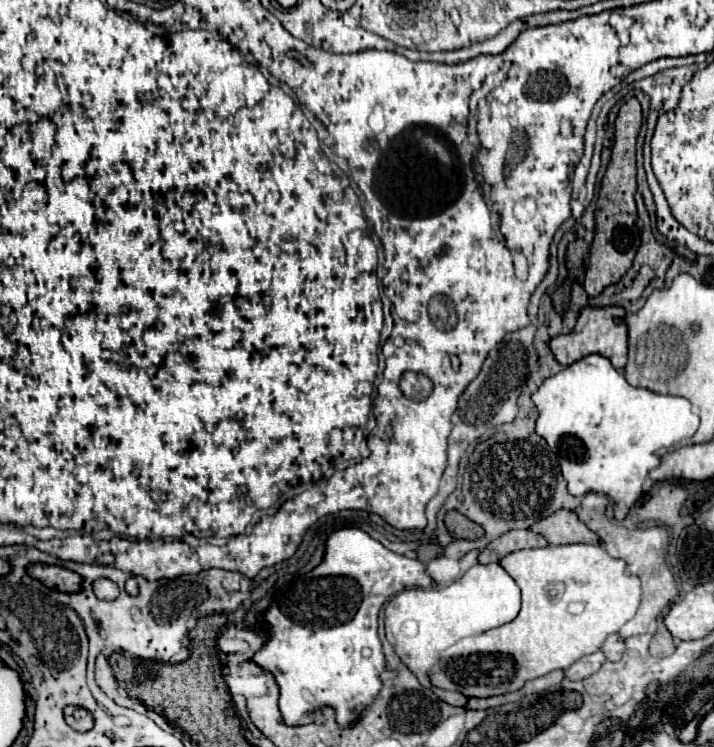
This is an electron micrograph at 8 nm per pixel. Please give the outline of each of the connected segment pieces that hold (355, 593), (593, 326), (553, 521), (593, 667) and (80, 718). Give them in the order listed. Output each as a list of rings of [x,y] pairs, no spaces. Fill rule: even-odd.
[[[345,527],[333,531],[327,537],[323,561],[305,575],[303,585],[305,587],[299,589],[301,595],[273,599],[269,609],[261,613],[257,623],[251,627],[267,629],[267,643],[253,655],[253,663],[275,677],[275,683],[279,687],[281,721],[285,725],[309,725],[311,721],[319,721],[319,713],[323,707],[331,707],[335,709],[337,723],[345,727],[373,703],[381,689],[379,675],[385,669],[383,647],[377,637],[377,615],[381,605],[391,595],[403,589],[433,587],[433,579],[425,575],[425,565],[421,561],[385,549],[379,541],[371,539],[361,529]]]
[[[585,307],[585,309],[581,309],[575,329],[567,335],[557,335],[549,341],[549,347],[555,355],[555,359],[563,367],[567,367],[585,355],[599,353],[599,355],[607,357],[617,371],[623,371],[623,367],[627,363],[627,329],[625,329],[625,323],[621,321],[623,317],[625,317],[623,307]]]
[[[559,509],[553,515],[537,521],[531,531],[543,535],[551,545],[567,545],[567,543],[589,543],[599,545],[601,539],[589,531],[573,511]]]
[[[601,651],[591,653],[591,655],[585,655],[585,657],[581,657],[579,661],[575,661],[575,663],[565,671],[565,677],[571,679],[571,681],[585,679],[585,677],[597,673],[603,663],[605,663],[605,655],[603,655]]]
[[[65,707],[65,721],[75,731],[89,731],[93,727],[93,715],[83,707]]]

